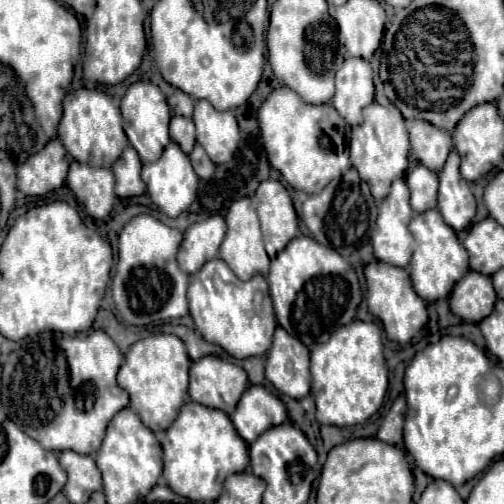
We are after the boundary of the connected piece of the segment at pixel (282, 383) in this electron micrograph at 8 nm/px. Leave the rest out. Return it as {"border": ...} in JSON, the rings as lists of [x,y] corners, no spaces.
{"border":[[[282,327],[274,333],[274,343],[268,351],[266,379],[284,395],[302,399],[310,393],[310,357],[308,349]]]}

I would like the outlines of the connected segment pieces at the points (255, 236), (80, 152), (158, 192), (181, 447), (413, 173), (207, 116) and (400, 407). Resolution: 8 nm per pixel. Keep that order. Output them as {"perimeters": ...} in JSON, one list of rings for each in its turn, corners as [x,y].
{"perimeters":[[[[248,197],[244,199],[236,199],[236,203],[230,205],[228,213],[226,213],[226,237],[224,243],[220,245],[220,259],[228,263],[228,267],[240,277],[240,279],[250,279],[256,273],[266,275],[268,273],[268,265],[270,259],[264,251],[264,243],[262,243],[262,235],[260,235],[260,225],[258,225],[258,215],[256,209],[252,205],[252,201]]],[[[82,87],[78,91],[70,91],[64,97],[62,107],[64,111],[58,123],[57,136],[62,139],[68,154],[78,163],[88,163],[92,167],[110,167],[128,145],[122,129],[118,101],[106,93]]],[[[174,141],[168,143],[168,147],[164,149],[164,155],[156,163],[142,165],[142,179],[146,183],[152,203],[156,203],[156,207],[168,217],[178,217],[196,199],[198,175],[194,173],[188,155],[184,155],[184,151],[180,151],[180,147]]],[[[200,403],[182,405],[176,421],[166,431],[164,449],[164,479],[172,491],[192,501],[214,501],[222,493],[222,483],[228,475],[248,467],[248,445],[236,433],[230,417],[218,409]]],[[[418,163],[408,169],[406,183],[410,189],[410,207],[416,213],[424,213],[424,211],[436,207],[438,175],[434,171],[428,171],[428,167]]],[[[196,101],[194,107],[196,141],[204,147],[214,163],[226,163],[232,159],[238,147],[238,123],[232,111],[216,111],[208,101]]],[[[404,395],[396,397],[390,411],[384,415],[382,425],[378,429],[378,439],[390,445],[402,445],[402,427],[404,427],[404,415],[406,415],[406,399]]]]}

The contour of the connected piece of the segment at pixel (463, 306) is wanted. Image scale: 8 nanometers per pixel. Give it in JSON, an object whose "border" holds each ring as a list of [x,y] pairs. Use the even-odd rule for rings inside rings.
{"border":[[[468,271],[468,275],[456,283],[450,295],[450,311],[468,323],[480,323],[484,317],[488,317],[494,303],[496,293],[490,277],[476,271]]]}

